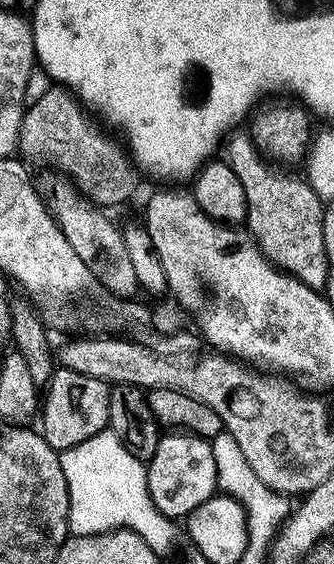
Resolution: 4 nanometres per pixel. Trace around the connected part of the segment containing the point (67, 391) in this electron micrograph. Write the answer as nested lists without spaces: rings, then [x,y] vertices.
[[[57,367],[48,387],[42,392],[42,407],[38,413],[38,431],[55,452],[65,452],[86,438],[108,428],[110,418],[110,385],[106,380],[90,378],[90,374],[78,374],[78,370]]]

